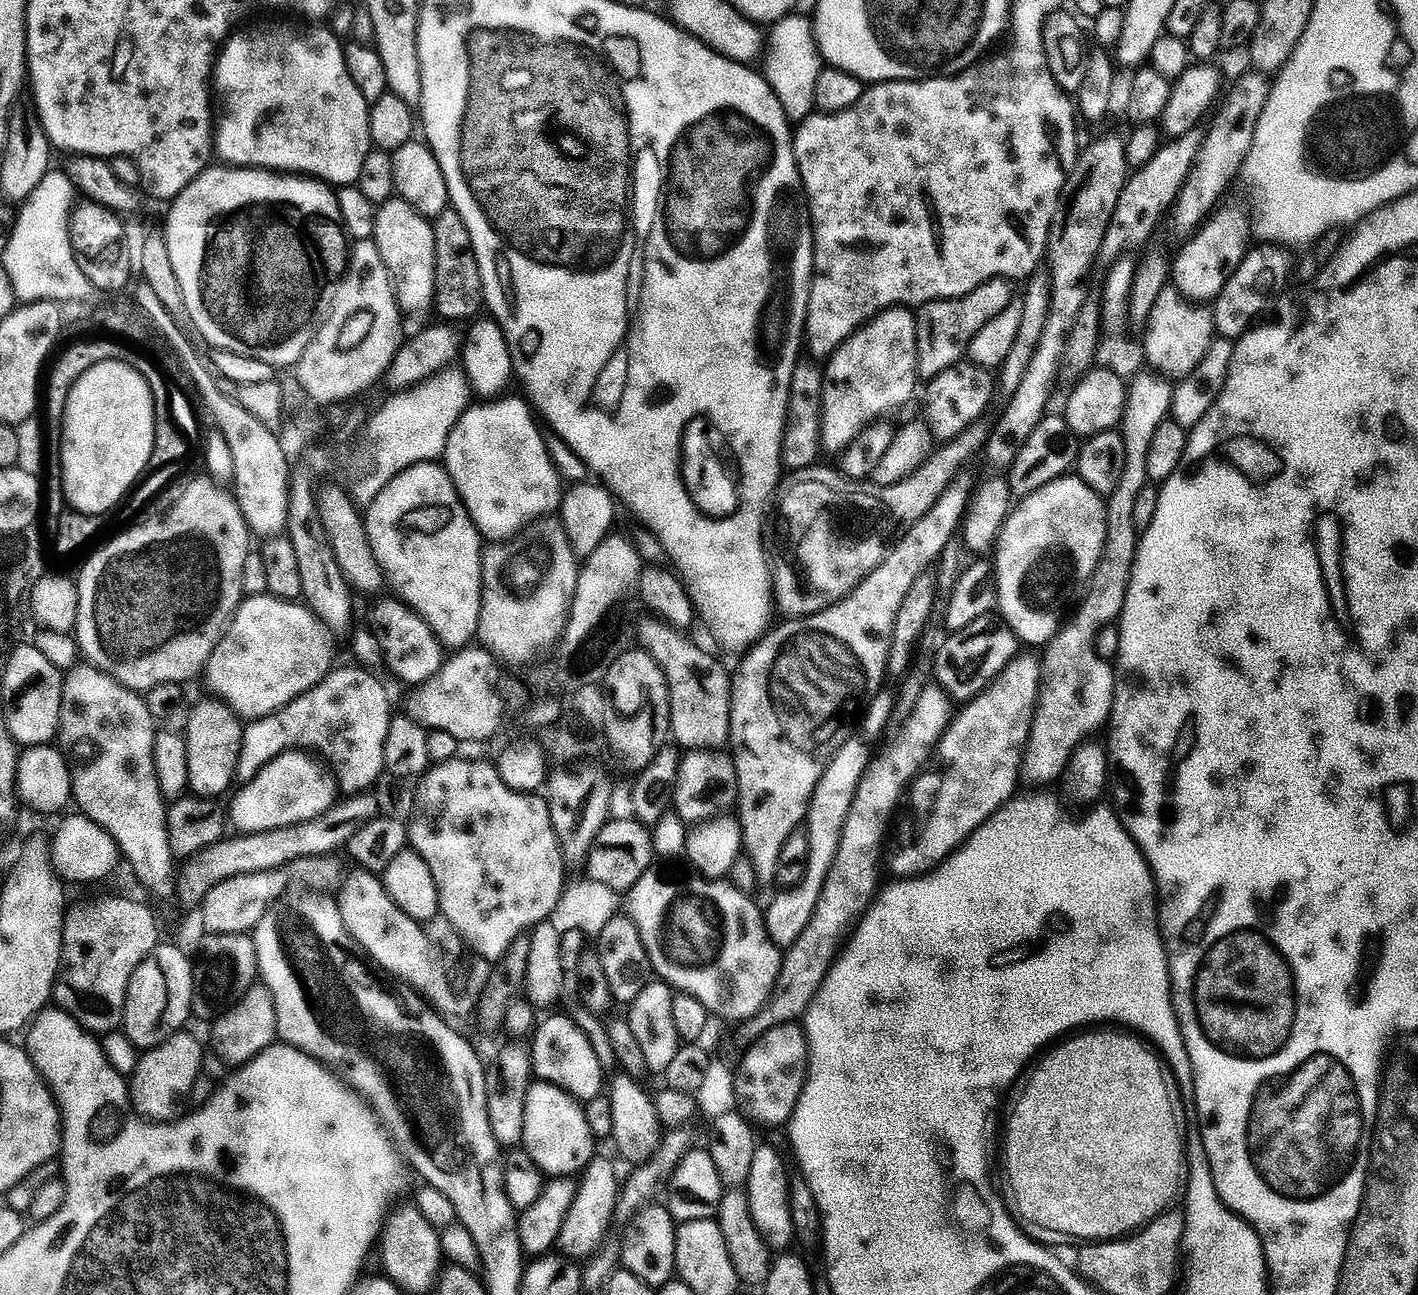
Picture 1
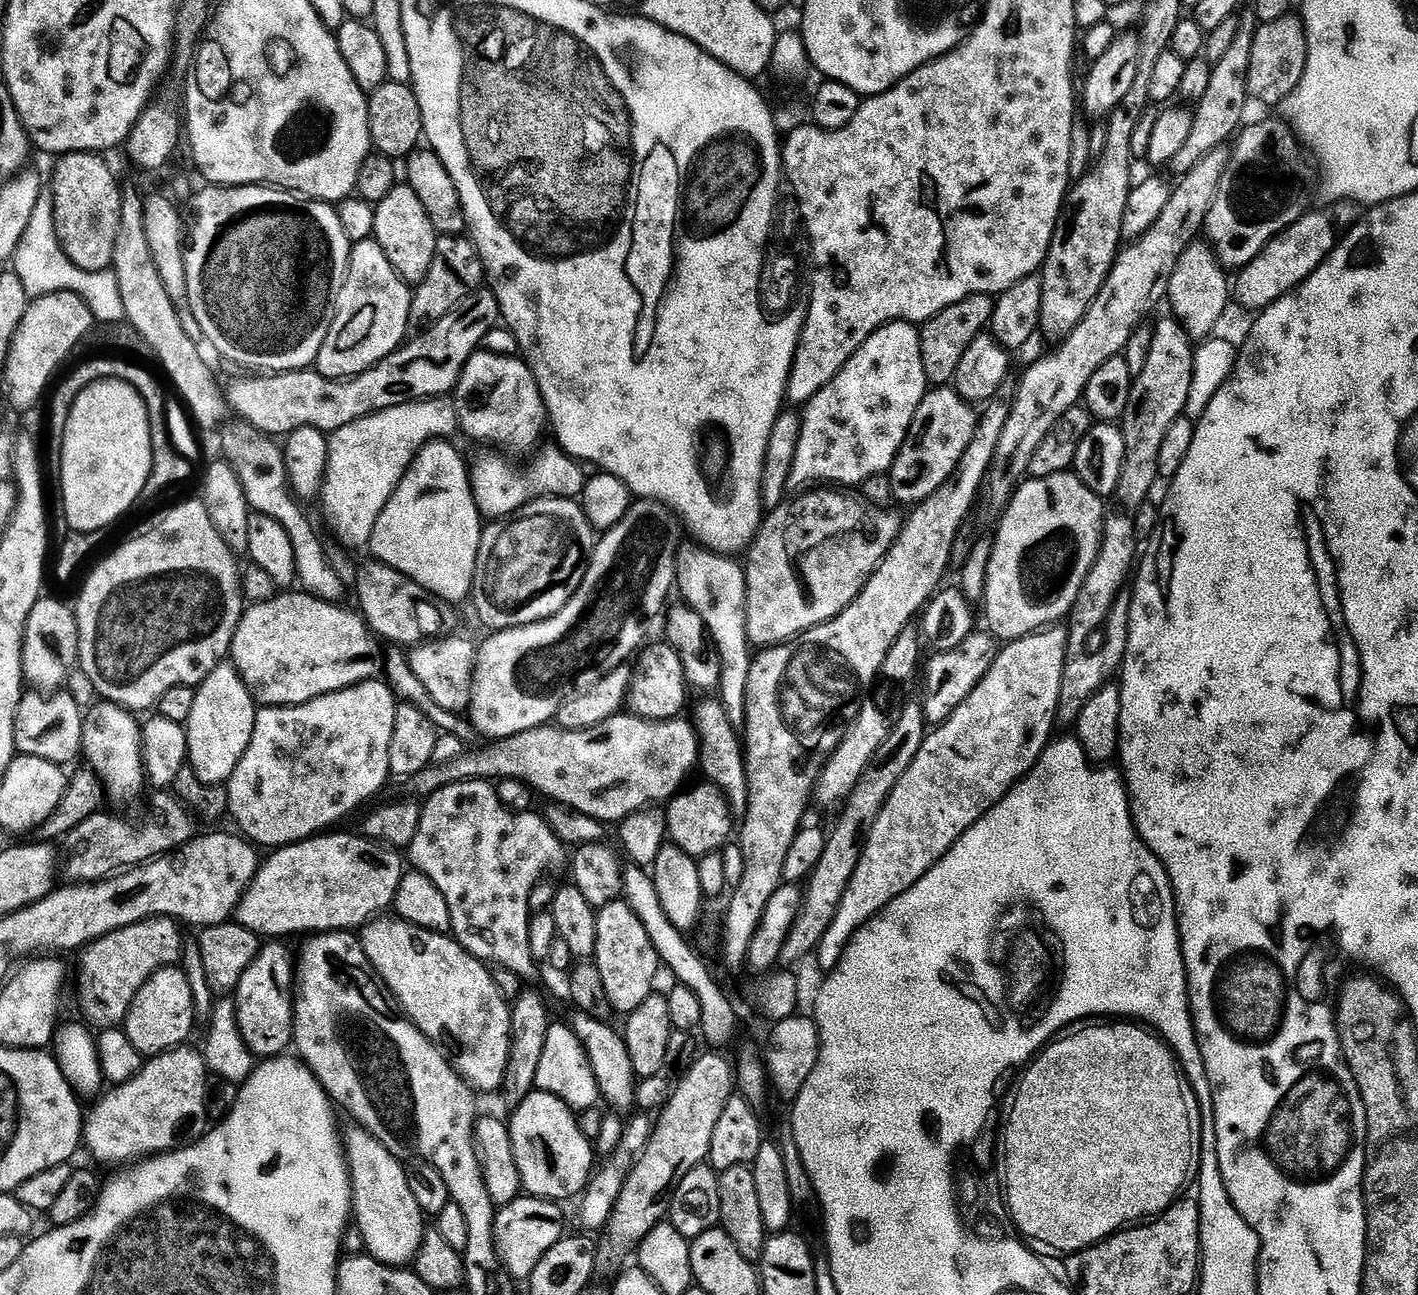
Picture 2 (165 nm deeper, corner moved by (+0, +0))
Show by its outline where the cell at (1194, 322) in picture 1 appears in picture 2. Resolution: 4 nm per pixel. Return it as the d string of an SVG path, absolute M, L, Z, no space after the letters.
M1195 240L1188 245L1175 264L1174 274L1168 280L1166 300L1169 300L1173 317L1183 325L1192 340L1207 339L1221 320L1232 298L1232 286L1219 261L1219 255L1204 240Z

